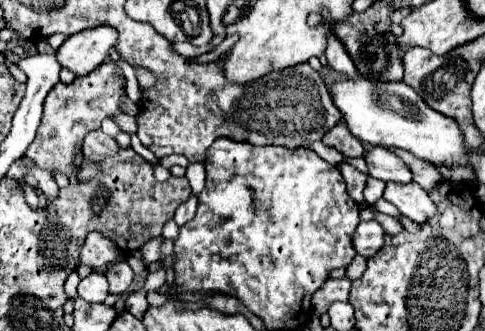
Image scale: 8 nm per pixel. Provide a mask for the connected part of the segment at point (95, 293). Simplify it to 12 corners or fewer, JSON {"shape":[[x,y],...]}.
{"shape":[[91,272],[77,286],[89,302],[107,298],[107,278]]}

